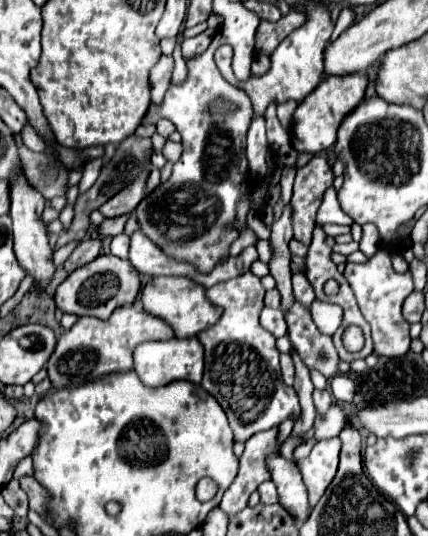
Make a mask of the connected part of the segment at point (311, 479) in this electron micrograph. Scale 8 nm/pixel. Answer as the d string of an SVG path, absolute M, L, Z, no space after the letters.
M330 438L320 440L312 448L308 458L298 460L298 468L304 476L312 508L318 504L328 484L332 482L338 468L338 456L340 456L340 438Z

